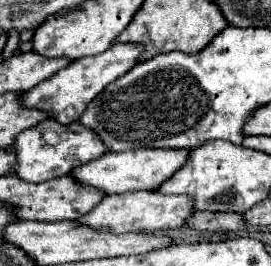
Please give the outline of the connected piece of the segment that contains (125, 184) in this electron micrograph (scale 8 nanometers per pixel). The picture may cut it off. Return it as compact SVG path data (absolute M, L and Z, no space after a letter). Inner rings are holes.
M137 148L125 152L107 152L105 156L93 160L91 164L83 164L71 172L79 182L101 188L105 194L123 194L135 190L157 190L163 180L169 180L183 164L189 160L191 150L187 148Z

